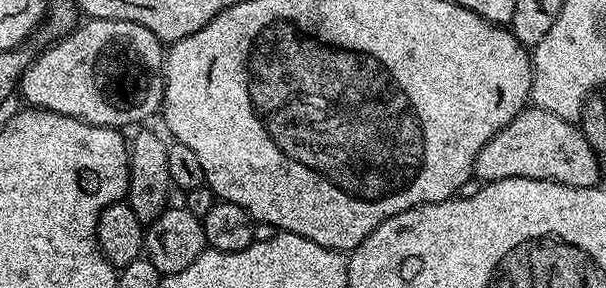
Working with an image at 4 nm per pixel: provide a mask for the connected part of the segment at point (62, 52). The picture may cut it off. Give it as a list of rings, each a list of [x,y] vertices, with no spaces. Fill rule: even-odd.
[[[88,19],[29,62],[18,91],[29,108],[62,113],[99,127],[125,129],[161,110],[165,54],[165,44],[134,21]]]

